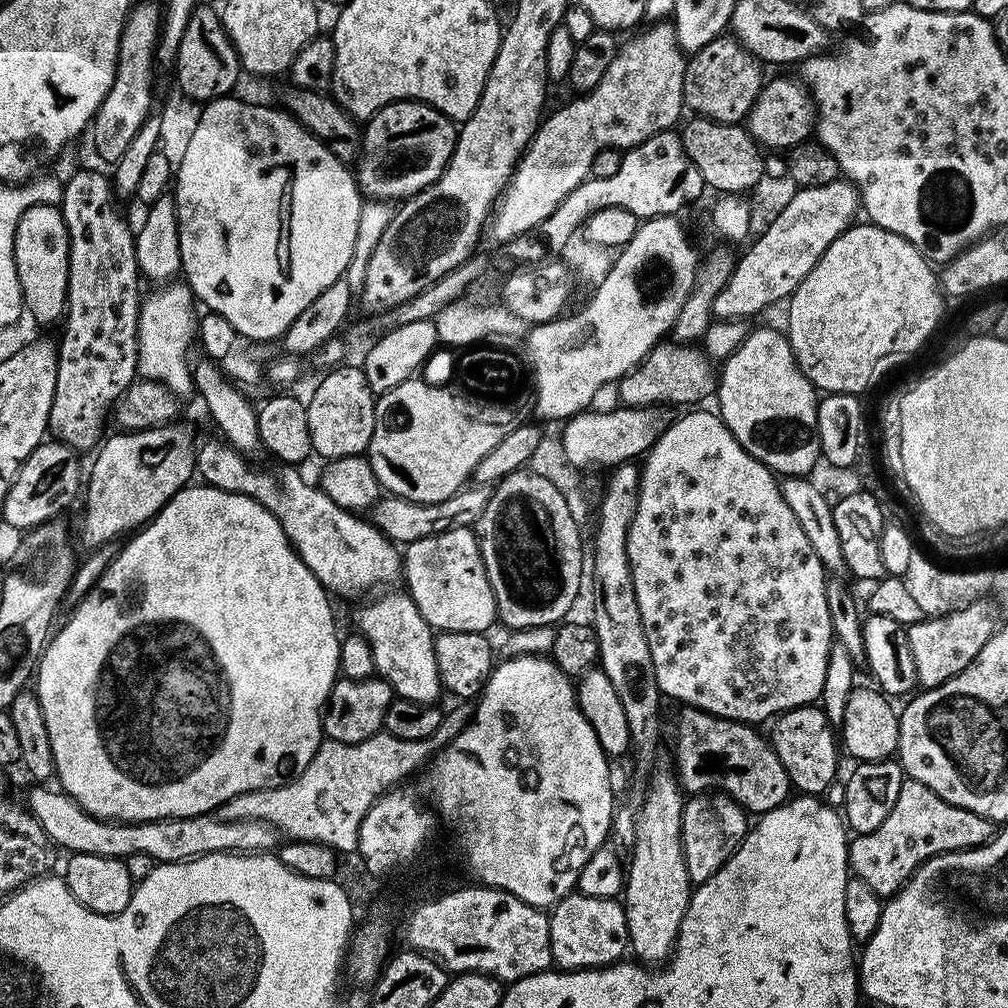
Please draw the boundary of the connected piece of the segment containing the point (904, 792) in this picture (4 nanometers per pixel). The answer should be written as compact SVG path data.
M905 779L898 794L898 802L894 802L894 810L886 814L886 822L882 822L878 830L861 832L851 837L848 846L848 867L851 875L862 878L862 882L867 882L879 896L887 898L894 895L930 857L941 856L943 852L958 852L961 848L977 848L992 839L993 835L993 821L938 798L938 794L934 794L930 786L922 786L922 782Z

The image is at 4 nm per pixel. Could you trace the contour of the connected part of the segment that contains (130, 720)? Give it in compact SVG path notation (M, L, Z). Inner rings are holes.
M189 486L181 488L178 494L174 494L172 499L165 504L157 516L153 516L147 524L143 525L131 537L125 548L121 547L116 556L110 562L110 566L98 578L96 585L89 590L86 598L74 609L71 609L68 621L59 628L58 631L49 639L47 648L40 656L40 663L36 665L34 673L34 691L40 700L42 714L46 718L46 730L50 738L50 746L54 750L54 762L56 763L55 779L60 780L59 787L76 800L82 810L88 812L98 819L107 821L131 821L142 823L149 820L186 819L188 816L207 816L215 813L224 803L230 801L236 795L246 794L247 792L262 791L264 789L281 787L293 777L301 775L306 766L310 765L310 760L314 758L315 752L319 750L322 741L322 717L324 706L328 703L328 696L332 692L332 687L337 682L340 672L340 642L341 633L336 633L336 620L332 617L332 604L328 601L329 593L320 585L318 578L311 570L300 561L296 554L296 549L288 543L286 534L282 526L266 509L253 500L250 496L243 496L237 492L227 492L217 488L207 486Z

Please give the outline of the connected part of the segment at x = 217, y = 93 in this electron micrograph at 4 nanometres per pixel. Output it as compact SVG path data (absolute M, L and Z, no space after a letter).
M198 6L192 11L190 22L186 22L186 34L182 34L182 42L178 46L175 68L175 87L197 102L211 102L227 97L231 93L228 91L239 82L242 77L240 59L226 34L217 9Z

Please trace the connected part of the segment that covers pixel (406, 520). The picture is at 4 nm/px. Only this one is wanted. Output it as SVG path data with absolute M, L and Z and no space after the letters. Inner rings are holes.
M465 486L450 498L433 504L410 502L401 496L381 495L376 505L370 510L370 519L389 540L400 546L418 542L422 538L430 538L455 528L472 528L480 519L482 510L486 510L486 502L490 495L484 486Z

